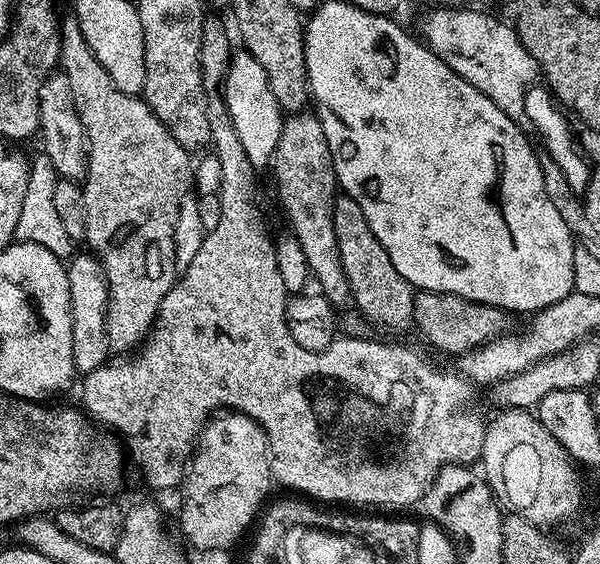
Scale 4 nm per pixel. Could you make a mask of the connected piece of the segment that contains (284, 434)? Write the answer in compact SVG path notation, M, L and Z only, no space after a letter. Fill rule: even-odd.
M207 20L202 27L200 39L200 71L202 72L202 86L206 89L206 110L208 111L208 131L210 132L210 145L213 156L220 159L220 219L216 227L206 230L204 243L200 243L200 251L188 263L186 270L175 280L174 285L164 295L164 303L160 303L160 311L156 315L150 334L142 342L140 348L133 355L122 355L119 361L107 360L106 364L96 367L96 371L85 374L82 385L82 405L85 416L91 422L99 426L107 425L111 434L119 433L121 444L125 452L138 464L142 477L150 489L174 489L177 490L184 480L184 474L190 464L190 458L196 452L198 437L202 428L210 420L212 414L218 410L233 411L248 415L255 423L266 432L266 444L270 458L270 472L273 480L282 485L287 485L287 490L298 495L305 495L310 499L317 499L322 503L334 503L330 501L347 501L347 506L362 507L358 505L414 505L425 498L434 476L446 465L465 465L477 462L481 455L481 445L484 443L484 435L487 422L474 410L475 386L462 376L461 372L450 369L442 370L440 366L425 361L414 349L406 345L384 345L380 341L365 341L362 337L339 336L333 345L327 347L322 353L304 351L296 339L288 331L286 322L286 303L288 292L286 285L288 279L280 275L278 266L278 250L275 242L270 242L266 234L266 221L258 210L258 177L259 174L249 162L248 154L240 137L233 127L232 119L223 101L223 94L219 92L220 86L228 71L232 46L226 29L218 21Z

